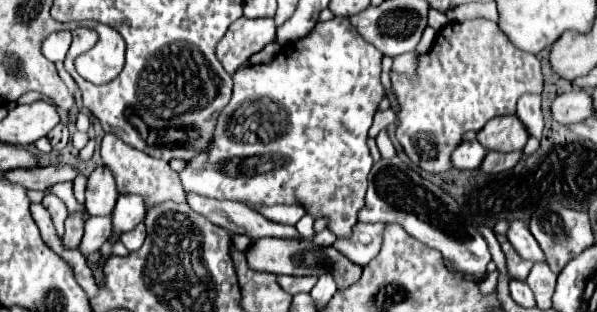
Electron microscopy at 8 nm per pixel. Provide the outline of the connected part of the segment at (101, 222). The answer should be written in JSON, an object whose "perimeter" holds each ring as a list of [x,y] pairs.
{"perimeter":[[[111,214],[107,216],[91,216],[85,222],[85,236],[79,244],[79,250],[83,254],[89,252],[97,252],[113,234],[113,222],[111,222]]]}

